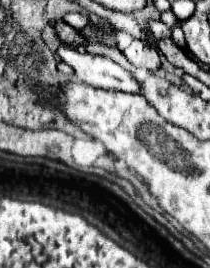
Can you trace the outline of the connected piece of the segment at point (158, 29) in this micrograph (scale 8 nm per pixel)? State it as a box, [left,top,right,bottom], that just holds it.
[149,21,171,39]

